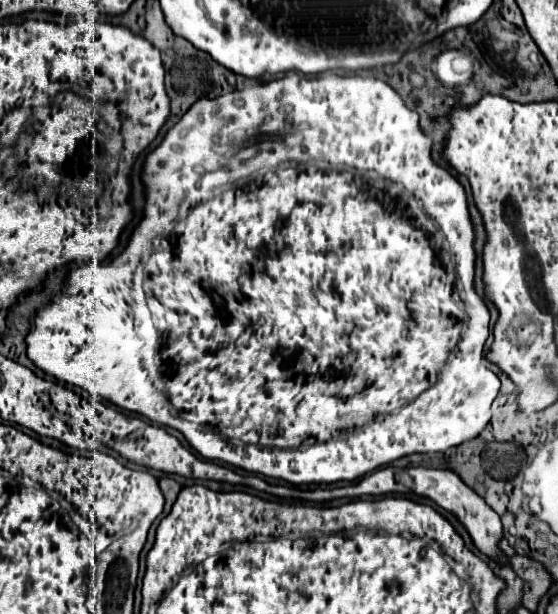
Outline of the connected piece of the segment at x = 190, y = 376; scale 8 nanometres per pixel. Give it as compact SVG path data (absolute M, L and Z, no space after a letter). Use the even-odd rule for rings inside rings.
M293 71L285 73L279 79L253 85L243 91L233 91L229 95L221 95L215 99L201 99L181 117L181 121L175 127L167 131L161 145L147 155L143 167L143 183L147 187L145 217L135 227L133 237L121 255L111 257L109 253L105 259L69 261L63 267L57 267L55 271L47 273L45 279L50 279L50 283L62 283L65 295L55 299L49 307L37 311L35 329L25 339L27 355L39 369L65 383L87 389L91 395L95 395L91 396L88 393L87 401L93 405L109 399L121 409L145 415L157 425L181 431L185 439L191 443L191 447L207 459L217 459L251 473L285 479L293 485L355 481L365 473L381 465L387 465L403 455L447 451L449 447L469 441L483 431L483 427L491 419L491 403L499 393L499 377L483 363L483 345L489 335L489 311L485 307L485 301L473 289L473 227L467 211L465 191L463 185L447 169L435 165L429 153L429 139L419 129L417 113L407 109L407 105L391 85L375 77L307 77ZM285 129L293 129L295 133L299 131L303 135L303 143L297 153L301 153L301 159L305 161L293 163L293 167L287 169L281 167L277 171L265 173L261 181L249 181L237 187L239 179L231 177L227 161L231 159L231 155L253 145L249 143L249 139L239 137L269 135L273 131L281 133ZM387 195L411 195L417 201L413 207L401 209L401 215L389 215L389 211L385 211L385 215L377 215L377 207L381 207L381 203L377 201L395 201L395 197ZM146 254L149 254L149 257L143 263L145 274L143 271L137 272L136 268ZM136 274L138 297L137 305L134 305L132 285ZM435 383L437 395L425 395L425 391L429 391ZM319 443L325 443L325 447L329 445L331 449L335 445L335 449L303 451Z

